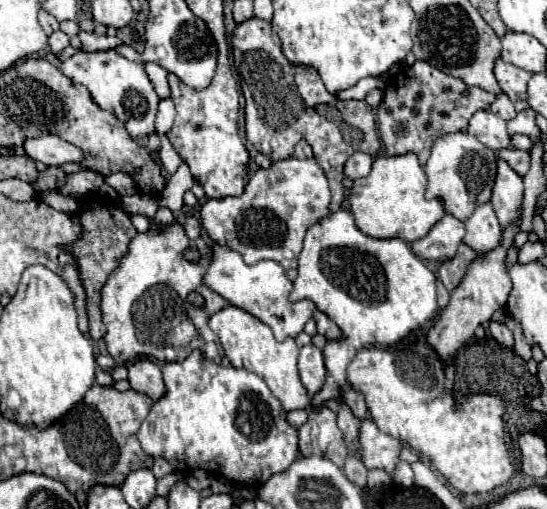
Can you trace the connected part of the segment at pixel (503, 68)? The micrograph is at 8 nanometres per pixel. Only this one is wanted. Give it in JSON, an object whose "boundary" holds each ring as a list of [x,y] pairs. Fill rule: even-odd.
{"boundary":[[[498,57],[498,61],[494,63],[494,75],[500,83],[500,89],[512,99],[512,101],[518,101],[518,99],[526,99],[526,85],[530,81],[530,73],[520,69],[520,67],[514,67],[510,63],[506,63],[502,57]]]}

